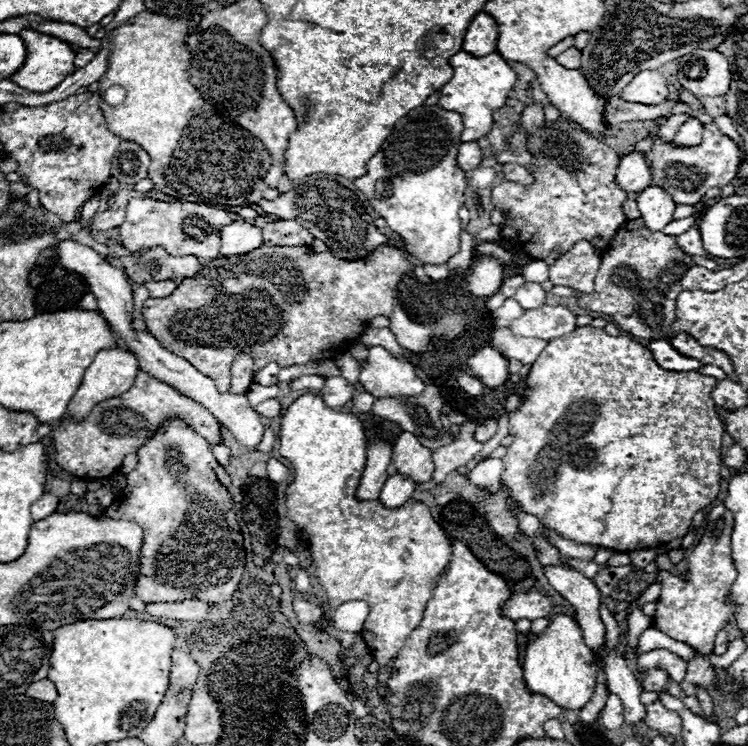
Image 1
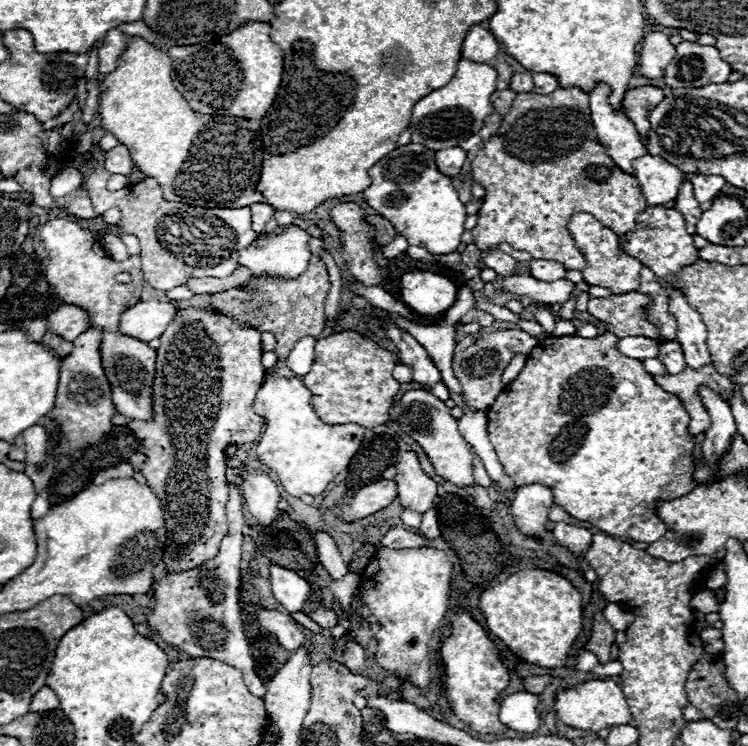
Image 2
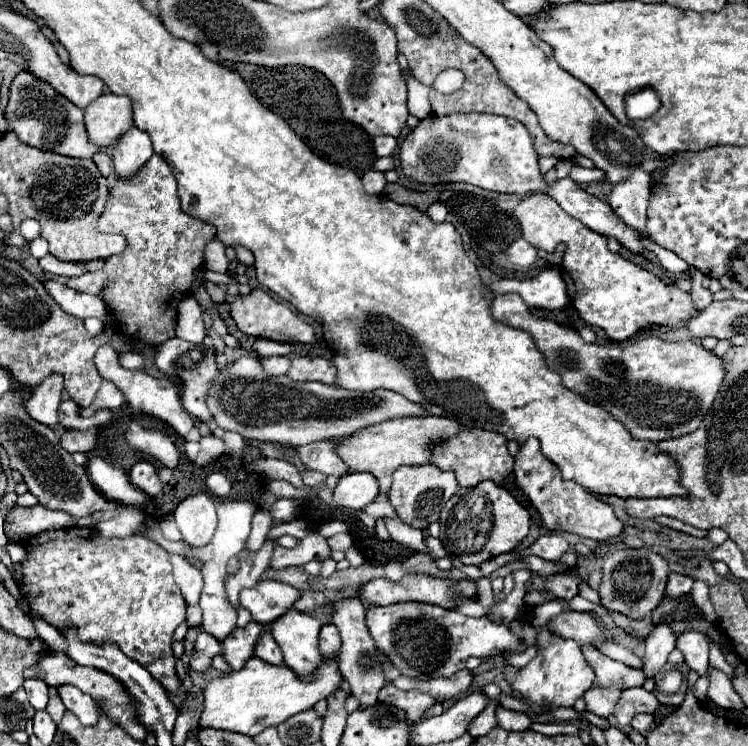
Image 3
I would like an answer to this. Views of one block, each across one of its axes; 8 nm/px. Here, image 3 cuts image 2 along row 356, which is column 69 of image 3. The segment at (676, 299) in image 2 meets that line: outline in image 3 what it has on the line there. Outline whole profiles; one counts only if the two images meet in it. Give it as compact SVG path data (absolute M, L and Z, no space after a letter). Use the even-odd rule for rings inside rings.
M60 686L58 692L60 692L64 706L70 712L74 712L84 726L96 726L98 724L100 714L98 714L96 702L90 694L84 694L84 692L80 692L78 688L72 688L72 686Z

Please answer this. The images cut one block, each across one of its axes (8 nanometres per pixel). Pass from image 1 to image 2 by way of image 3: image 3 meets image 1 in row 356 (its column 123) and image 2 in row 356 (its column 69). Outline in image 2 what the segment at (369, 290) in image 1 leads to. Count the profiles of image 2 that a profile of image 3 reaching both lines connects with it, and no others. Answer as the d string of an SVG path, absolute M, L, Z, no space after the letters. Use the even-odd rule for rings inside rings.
M312 256L308 270L294 280L258 276L254 284L214 294L212 310L230 316L238 324L248 322L258 332L272 332L278 340L274 352L278 354L280 360L286 360L286 356L290 354L298 340L302 340L304 336L318 336L324 330L324 300L328 296L328 290L330 280L326 266L320 262L320 258Z

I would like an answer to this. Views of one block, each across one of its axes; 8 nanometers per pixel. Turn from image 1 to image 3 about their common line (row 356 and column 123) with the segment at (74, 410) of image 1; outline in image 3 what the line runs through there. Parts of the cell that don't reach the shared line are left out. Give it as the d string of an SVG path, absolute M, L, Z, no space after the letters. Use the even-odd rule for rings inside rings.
M102 94L86 108L86 130L94 144L102 148L114 144L132 126L132 100L118 94Z

